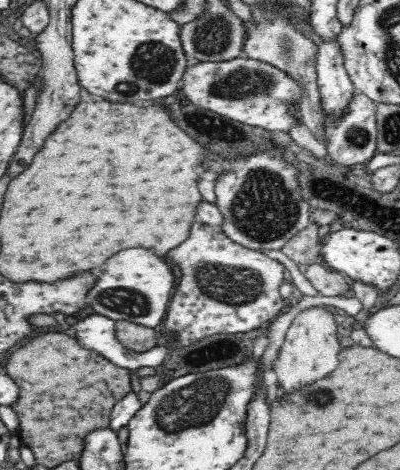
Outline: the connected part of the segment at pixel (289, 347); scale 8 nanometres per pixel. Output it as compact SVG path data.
M327 306L303 309L295 312L291 326L287 329L278 356L272 362L272 369L277 374L279 393L295 393L307 385L315 385L325 379L339 365L338 353L341 345L337 339L340 329L336 323L334 311Z

